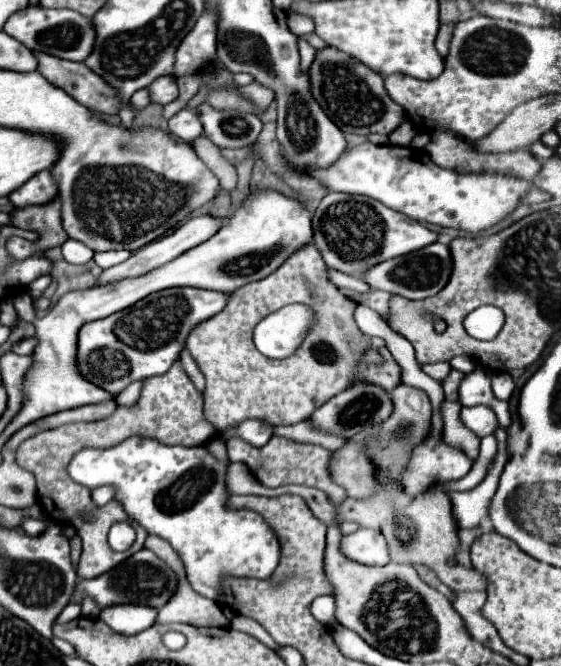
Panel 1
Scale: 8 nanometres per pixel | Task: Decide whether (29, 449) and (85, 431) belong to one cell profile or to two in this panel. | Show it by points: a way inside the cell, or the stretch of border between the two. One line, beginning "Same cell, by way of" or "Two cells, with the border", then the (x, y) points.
Same cell, by way of (55, 439)

